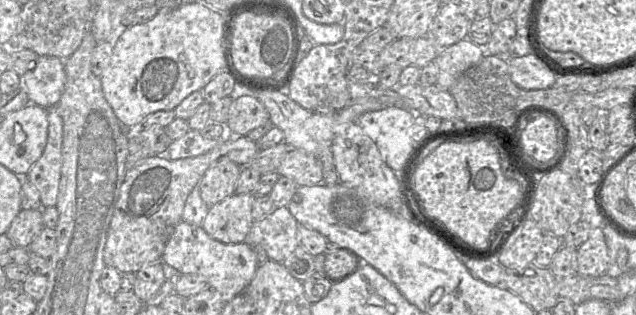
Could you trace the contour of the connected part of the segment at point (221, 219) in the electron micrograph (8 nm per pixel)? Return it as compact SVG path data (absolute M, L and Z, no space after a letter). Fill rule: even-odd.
M233 194L209 208L202 228L212 238L225 243L244 243L254 222L253 195Z

